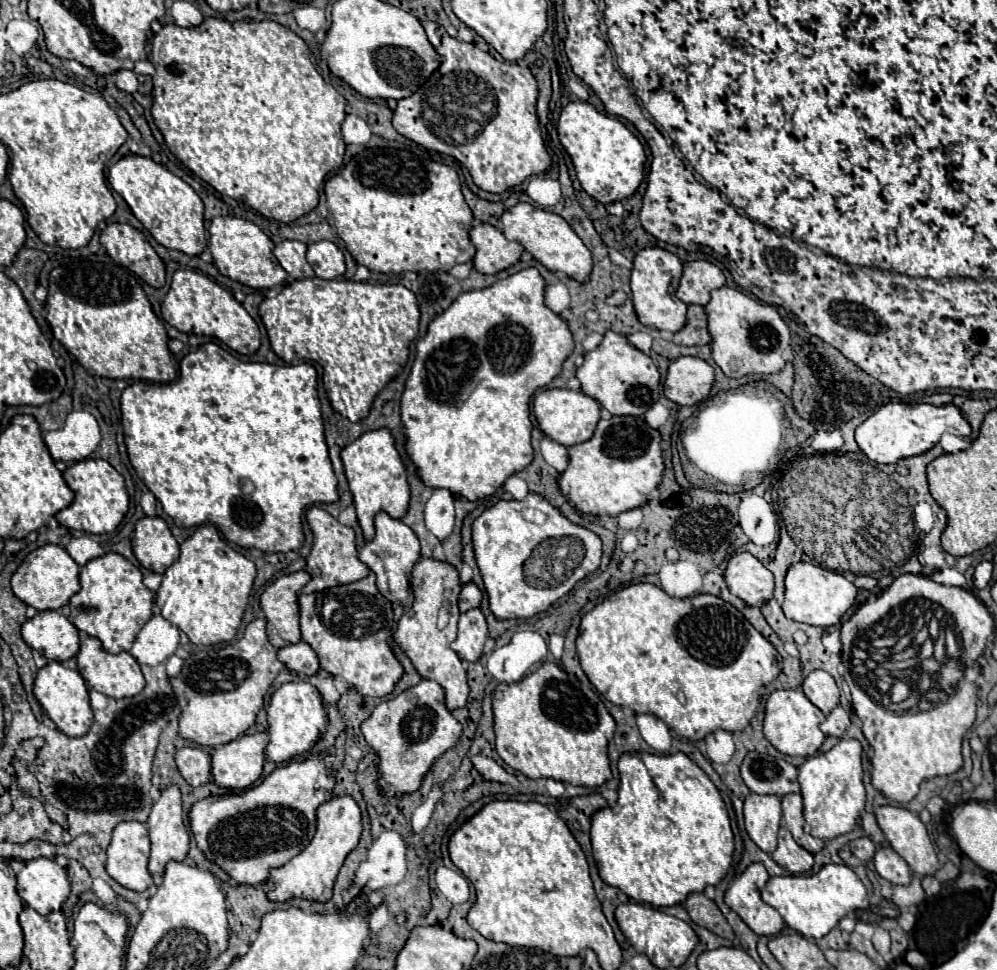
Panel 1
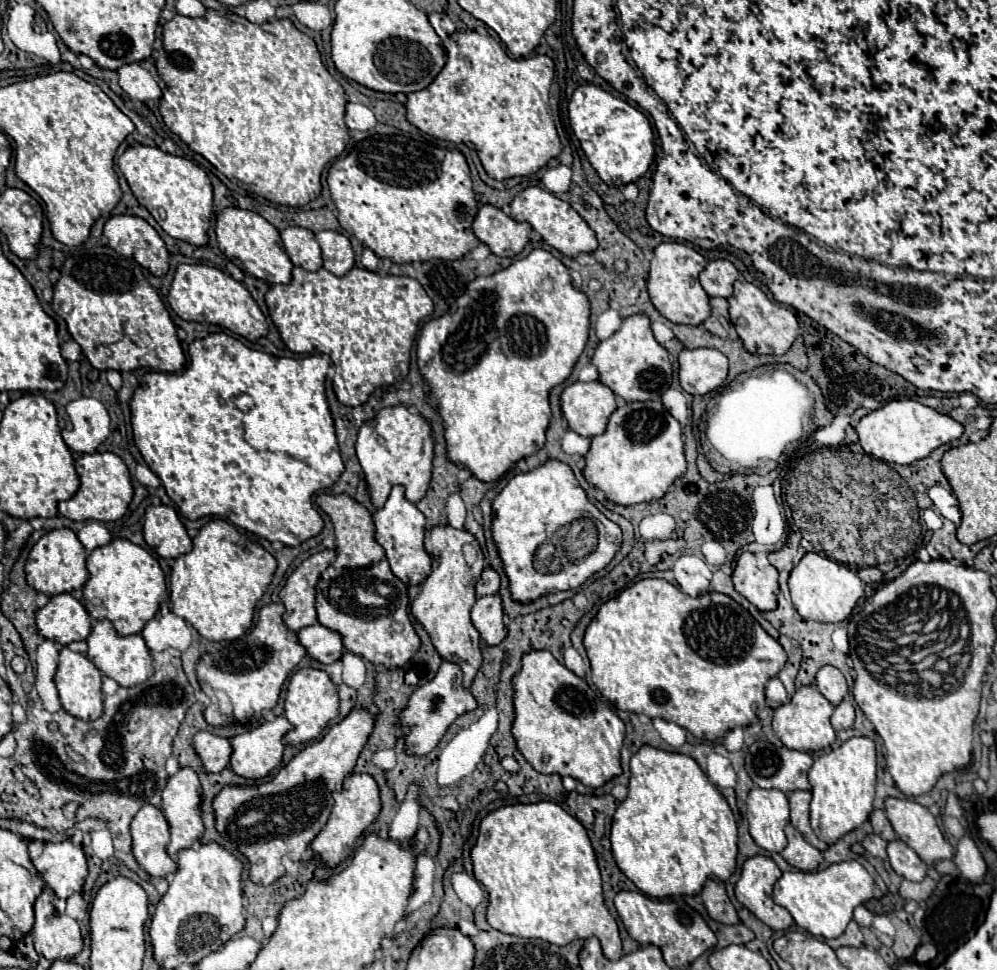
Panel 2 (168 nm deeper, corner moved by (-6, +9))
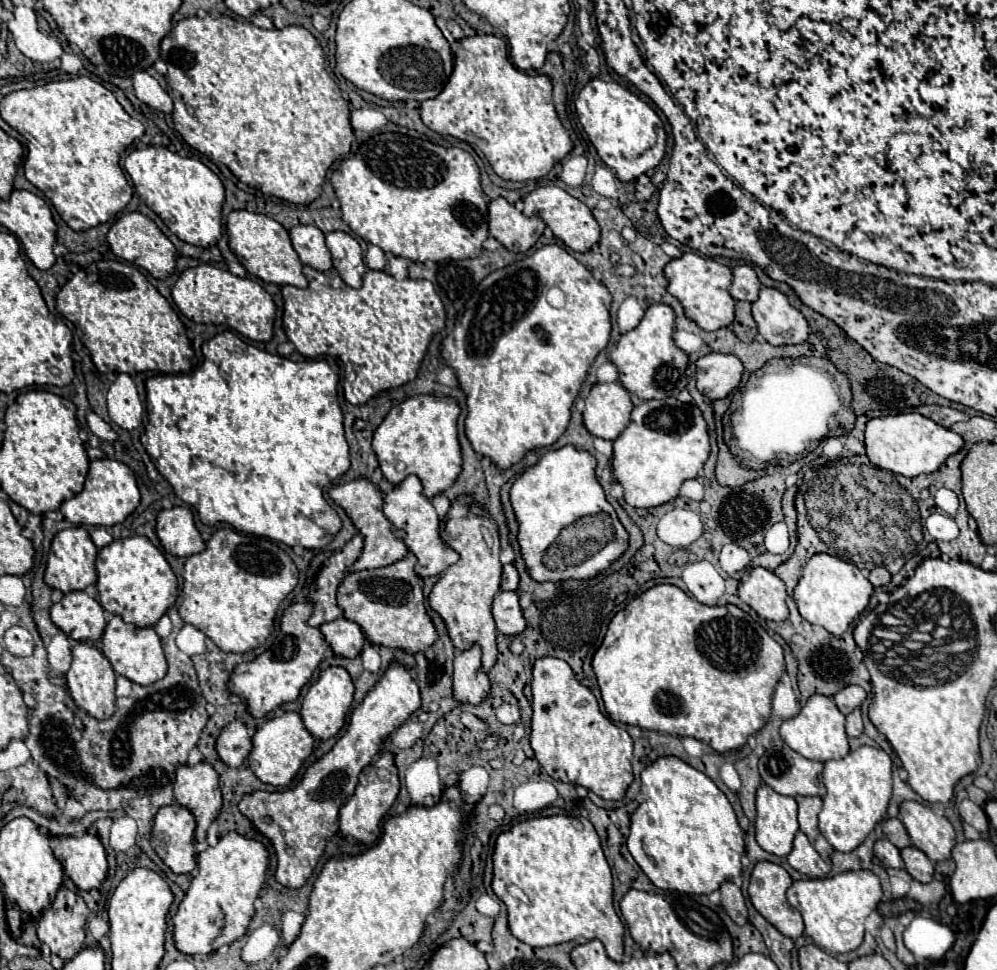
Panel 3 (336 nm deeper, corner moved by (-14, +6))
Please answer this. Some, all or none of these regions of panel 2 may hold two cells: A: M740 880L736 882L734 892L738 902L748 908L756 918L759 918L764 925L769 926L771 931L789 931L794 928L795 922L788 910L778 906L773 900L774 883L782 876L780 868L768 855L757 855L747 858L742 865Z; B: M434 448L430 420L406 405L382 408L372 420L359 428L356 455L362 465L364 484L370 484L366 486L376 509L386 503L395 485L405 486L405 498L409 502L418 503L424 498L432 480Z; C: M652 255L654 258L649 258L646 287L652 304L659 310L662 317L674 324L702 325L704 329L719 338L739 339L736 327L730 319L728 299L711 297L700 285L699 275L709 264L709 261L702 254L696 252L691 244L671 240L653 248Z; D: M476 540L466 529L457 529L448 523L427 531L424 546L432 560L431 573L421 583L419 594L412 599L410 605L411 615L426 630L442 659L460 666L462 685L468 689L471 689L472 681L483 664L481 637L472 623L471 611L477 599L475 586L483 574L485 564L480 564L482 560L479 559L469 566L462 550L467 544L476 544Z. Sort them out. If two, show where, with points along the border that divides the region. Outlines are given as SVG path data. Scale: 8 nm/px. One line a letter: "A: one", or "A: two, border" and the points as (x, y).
A: one
B: one
C: two, border (711, 297), (709, 300), (710, 314), (702, 324)
D: one

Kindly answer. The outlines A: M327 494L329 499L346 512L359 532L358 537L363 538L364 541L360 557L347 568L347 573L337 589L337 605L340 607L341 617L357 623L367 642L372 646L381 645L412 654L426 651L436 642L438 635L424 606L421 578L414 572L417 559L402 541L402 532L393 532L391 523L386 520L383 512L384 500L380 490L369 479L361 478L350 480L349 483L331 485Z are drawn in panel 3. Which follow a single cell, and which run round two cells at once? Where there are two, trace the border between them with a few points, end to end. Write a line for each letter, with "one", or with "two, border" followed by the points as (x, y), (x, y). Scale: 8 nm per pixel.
A: two, border (408, 551), (396, 562), (385, 566), (347, 572)

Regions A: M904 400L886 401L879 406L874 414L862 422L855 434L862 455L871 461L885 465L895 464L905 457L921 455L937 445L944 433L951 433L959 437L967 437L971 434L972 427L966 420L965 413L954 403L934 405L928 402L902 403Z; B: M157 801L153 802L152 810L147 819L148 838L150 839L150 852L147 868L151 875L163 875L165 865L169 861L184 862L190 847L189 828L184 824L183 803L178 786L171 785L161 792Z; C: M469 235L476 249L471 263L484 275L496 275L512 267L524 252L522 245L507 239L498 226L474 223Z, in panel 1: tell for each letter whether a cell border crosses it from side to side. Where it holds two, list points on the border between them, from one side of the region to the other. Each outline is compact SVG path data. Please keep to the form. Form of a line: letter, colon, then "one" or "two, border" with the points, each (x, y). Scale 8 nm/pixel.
A: one
B: one
C: one

